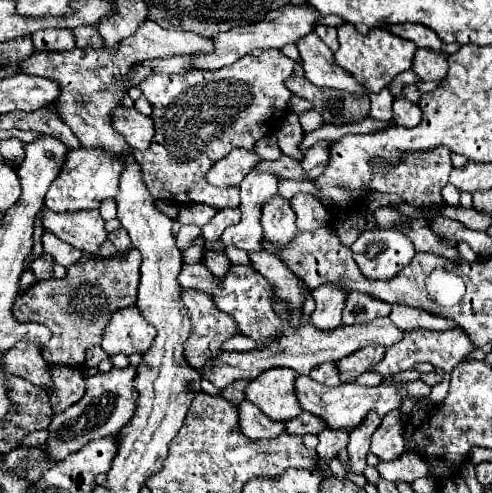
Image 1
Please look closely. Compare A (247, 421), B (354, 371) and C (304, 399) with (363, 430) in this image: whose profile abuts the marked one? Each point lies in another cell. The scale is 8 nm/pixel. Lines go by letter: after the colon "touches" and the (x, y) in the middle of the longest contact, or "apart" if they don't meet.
A: apart
B: apart
C: touches (366, 417)

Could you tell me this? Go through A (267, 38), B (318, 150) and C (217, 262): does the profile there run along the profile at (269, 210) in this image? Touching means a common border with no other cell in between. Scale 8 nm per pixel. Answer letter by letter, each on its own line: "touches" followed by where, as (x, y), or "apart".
A: apart
B: apart
C: apart

